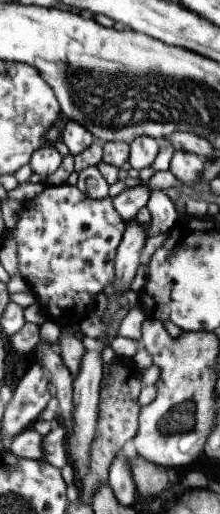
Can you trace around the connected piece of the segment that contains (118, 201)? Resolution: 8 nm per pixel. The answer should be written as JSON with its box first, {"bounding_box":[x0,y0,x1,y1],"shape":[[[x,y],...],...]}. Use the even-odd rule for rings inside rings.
{"bounding_box":[111,167,154,220],"shape":[[[150,167],[138,170],[138,184],[131,188],[124,188],[120,193],[111,198],[114,209],[123,220],[134,219],[134,215],[138,213],[138,209],[142,209],[146,205],[149,196],[149,189],[146,183],[148,183],[148,179],[154,173],[154,170]]]}

